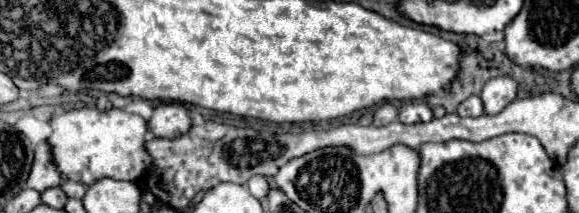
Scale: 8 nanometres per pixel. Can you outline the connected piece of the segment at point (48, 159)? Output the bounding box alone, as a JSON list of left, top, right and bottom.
[27,140,61,192]

